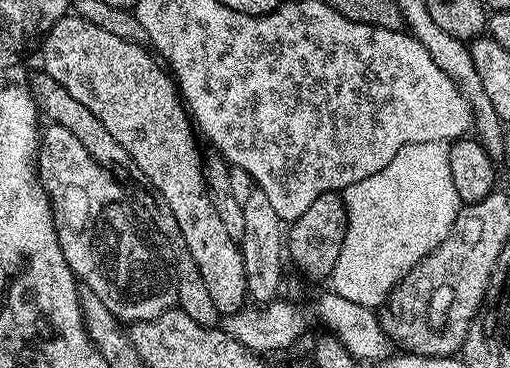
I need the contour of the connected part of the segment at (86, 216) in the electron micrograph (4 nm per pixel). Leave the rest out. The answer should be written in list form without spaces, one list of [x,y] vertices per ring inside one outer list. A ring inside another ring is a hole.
[[[46,124],[39,133],[37,151],[37,180],[49,197],[49,206],[53,208],[53,223],[57,227],[57,238],[63,251],[63,259],[71,267],[73,276],[84,288],[95,291],[103,299],[107,311],[122,323],[154,321],[168,309],[177,305],[177,283],[173,275],[173,263],[158,233],[141,216],[141,210],[131,200],[117,180],[108,173],[91,155],[67,127]]]

